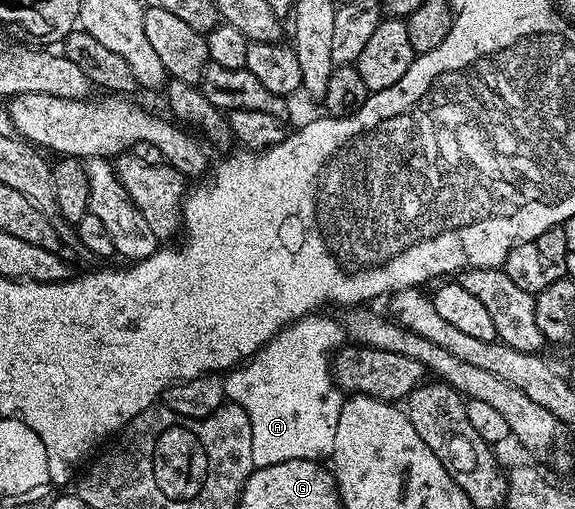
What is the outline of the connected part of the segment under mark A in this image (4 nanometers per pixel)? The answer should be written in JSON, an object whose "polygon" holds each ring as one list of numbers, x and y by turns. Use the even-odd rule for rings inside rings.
{"polygon":[[328,313,303,315,289,327,283,327,272,340,252,358,229,370,223,376,224,397,237,403,250,419,250,453,253,468,278,465,282,461,315,459,324,461,334,449,334,433,338,430,338,417,342,413,346,395,336,386,332,365,337,351,345,346,346,327]]}

